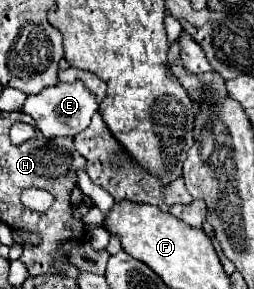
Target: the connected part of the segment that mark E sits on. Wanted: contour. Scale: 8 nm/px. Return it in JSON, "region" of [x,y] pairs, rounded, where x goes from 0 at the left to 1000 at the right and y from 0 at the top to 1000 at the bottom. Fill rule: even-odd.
{"region":[[[232,280],[224,294],[169,308],[169,322],[106,336],[106,349],[91,363],[91,384],[138,412],[146,439],[161,446],[161,460],[177,474],[224,474],[224,467],[295,474],[303,460],[319,460],[350,433],[358,398],[382,377],[390,377],[390,363],[382,363],[374,336],[343,315],[343,301],[319,280],[287,280],[287,287]]]}

